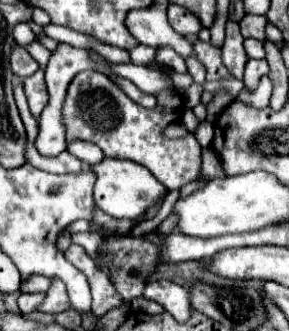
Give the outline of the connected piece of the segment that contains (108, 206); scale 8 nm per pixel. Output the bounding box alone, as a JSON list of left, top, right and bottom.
[92,158,168,220]

